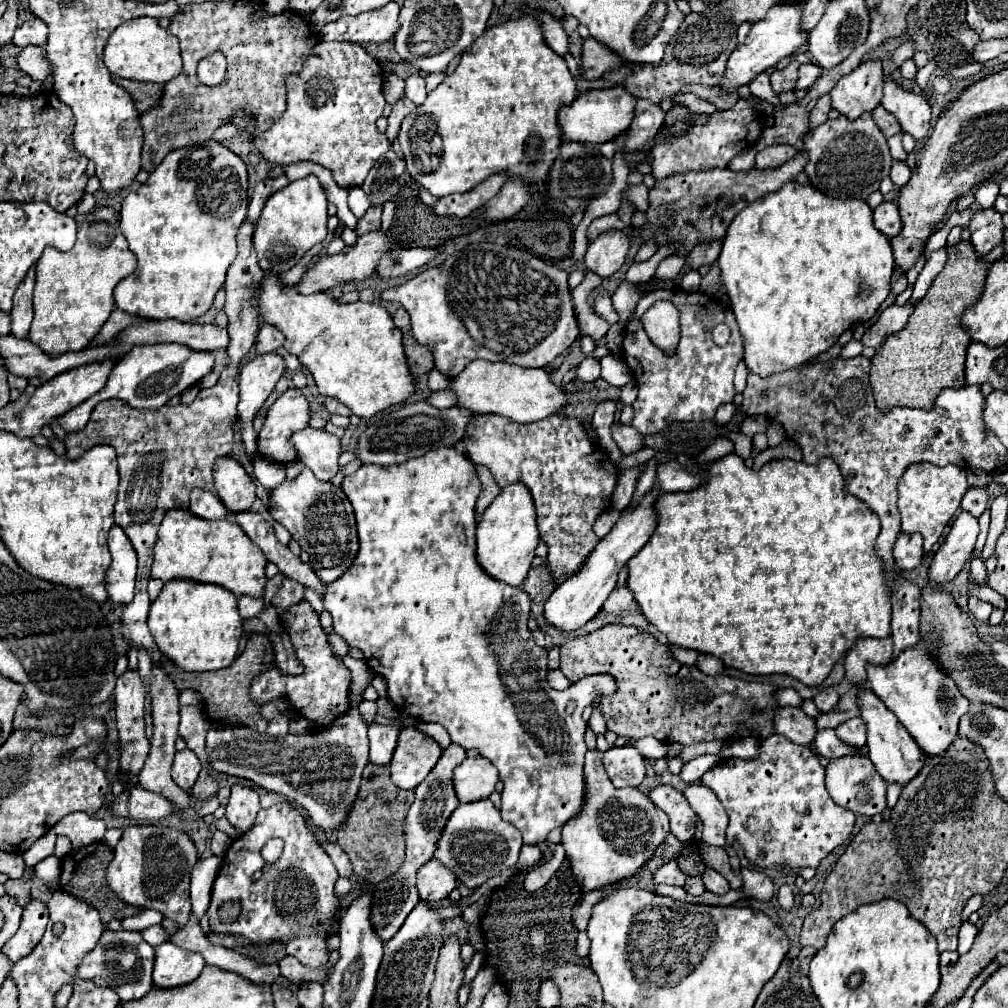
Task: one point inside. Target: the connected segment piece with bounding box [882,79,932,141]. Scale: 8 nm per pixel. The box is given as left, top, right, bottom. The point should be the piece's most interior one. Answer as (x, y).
(913, 113)

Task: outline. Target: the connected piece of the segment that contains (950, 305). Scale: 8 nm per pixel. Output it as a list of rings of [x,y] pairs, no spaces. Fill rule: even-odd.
[[[960,241],[948,249],[948,263],[934,279],[926,297],[916,305],[906,327],[890,335],[872,359],[870,385],[874,389],[876,407],[888,411],[894,407],[932,409],[938,393],[946,387],[964,387],[964,361],[970,345],[970,335],[960,325],[960,315],[974,305],[982,291],[988,273],[987,264],[978,261],[976,251],[968,241]]]

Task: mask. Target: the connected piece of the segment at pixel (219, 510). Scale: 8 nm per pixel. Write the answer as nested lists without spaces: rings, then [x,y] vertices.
[[[194,489],[190,493],[190,511],[200,519],[210,519],[210,521],[226,519],[228,515],[226,507],[220,503],[220,499],[216,499],[212,491],[200,491],[200,489]]]

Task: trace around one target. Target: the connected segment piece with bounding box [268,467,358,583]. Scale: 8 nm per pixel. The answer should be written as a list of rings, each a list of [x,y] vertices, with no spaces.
[[[304,467],[298,477],[284,479],[278,487],[270,489],[268,511],[274,521],[290,531],[302,551],[310,555],[310,563],[324,583],[336,581],[350,567],[358,551],[358,533],[354,509],[340,487],[334,487],[330,481],[316,479],[316,475]]]

